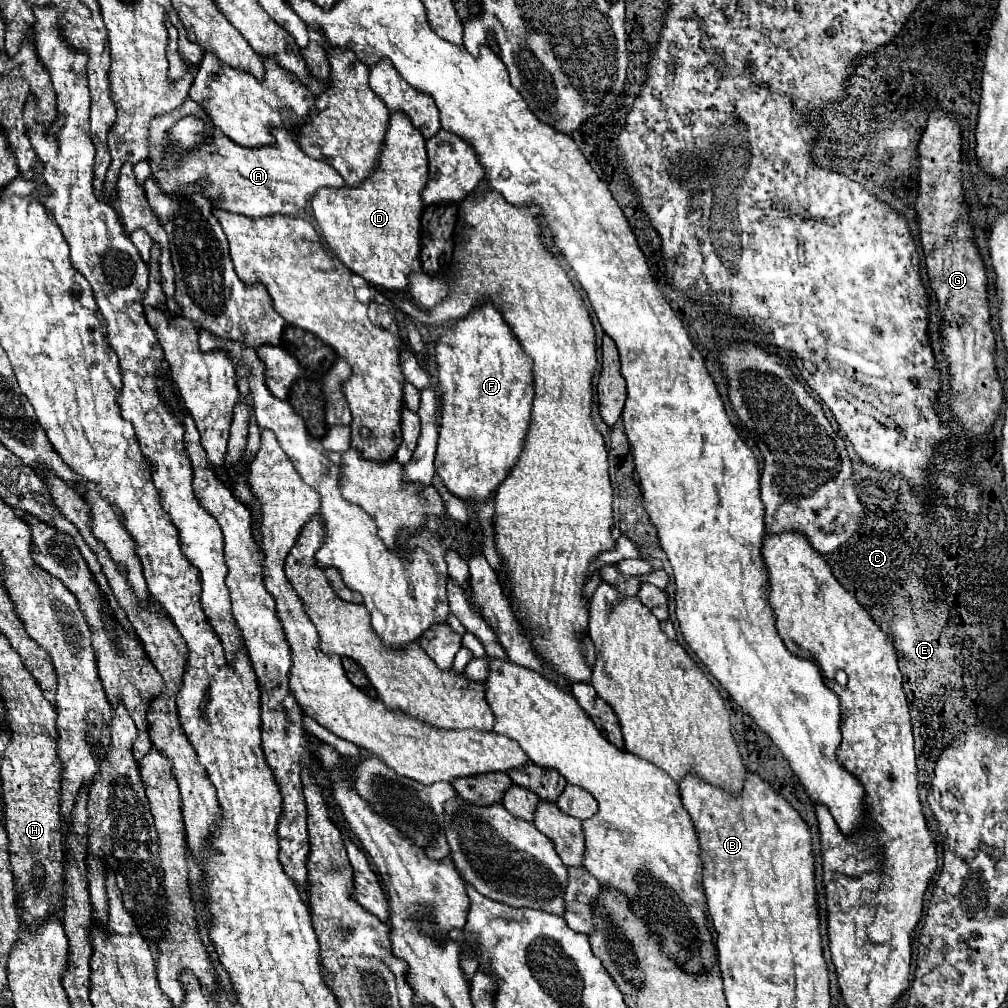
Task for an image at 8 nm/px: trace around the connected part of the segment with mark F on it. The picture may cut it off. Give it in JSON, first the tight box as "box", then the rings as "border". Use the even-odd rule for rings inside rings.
{"box":[436,302,532,500],"border":[[[480,302],[436,342],[442,390],[436,474],[462,500],[486,500],[522,452],[532,410],[532,362],[492,302]]]}

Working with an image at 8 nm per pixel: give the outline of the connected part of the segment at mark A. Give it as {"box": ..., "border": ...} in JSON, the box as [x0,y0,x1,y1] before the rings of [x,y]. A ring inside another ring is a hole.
{"box":[150,98,344,218],"border":[[[186,98],[178,110],[168,112],[166,116],[156,116],[150,120],[150,170],[152,178],[156,180],[158,188],[162,188],[168,196],[190,196],[190,192],[202,192],[206,200],[222,210],[230,210],[234,214],[242,214],[248,218],[262,218],[272,214],[282,216],[298,216],[306,210],[310,198],[318,188],[342,188],[344,180],[326,164],[324,160],[314,160],[302,152],[294,134],[284,128],[274,128],[276,142],[266,148],[242,148],[234,144],[224,132],[214,128],[214,144],[206,148],[194,148],[194,152],[184,154],[182,158],[166,156],[166,128],[180,116],[202,116],[202,106],[196,104],[192,98]],[[204,180],[206,184],[200,186],[198,182]]]}

